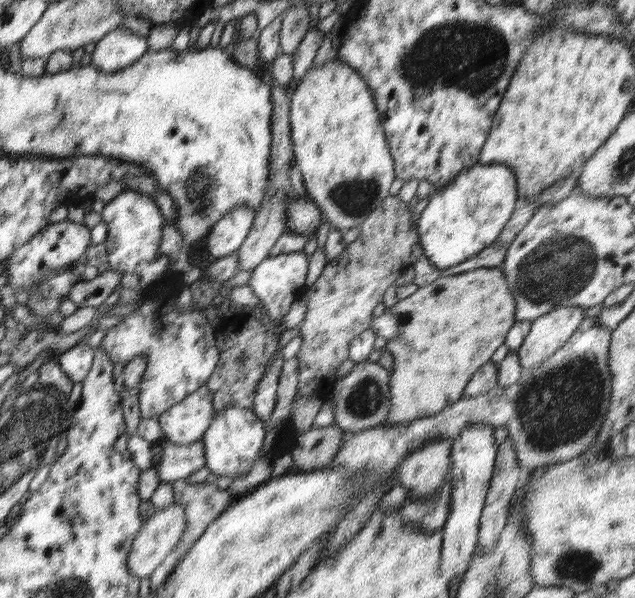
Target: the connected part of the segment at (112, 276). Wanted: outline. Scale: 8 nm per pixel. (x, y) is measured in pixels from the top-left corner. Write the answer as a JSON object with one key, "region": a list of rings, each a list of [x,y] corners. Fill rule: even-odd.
{"region":[[[108,268],[106,273],[93,280],[79,280],[70,288],[69,300],[75,302],[78,308],[95,307],[97,309],[109,295],[119,289],[123,273],[125,272]]]}

